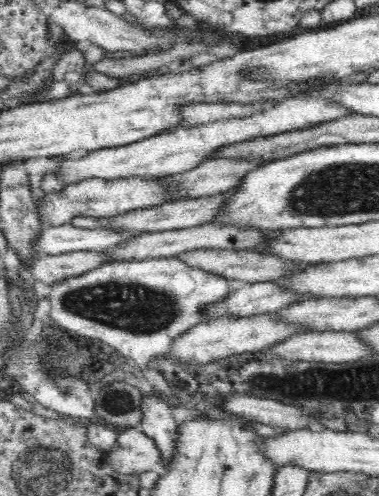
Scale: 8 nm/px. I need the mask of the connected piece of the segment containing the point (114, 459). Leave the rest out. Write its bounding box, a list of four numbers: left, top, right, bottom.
[108,427,166,476]

